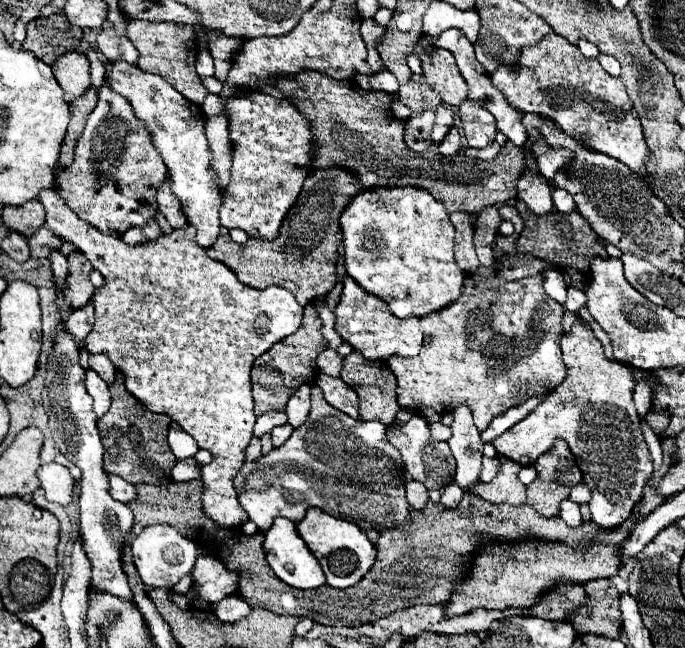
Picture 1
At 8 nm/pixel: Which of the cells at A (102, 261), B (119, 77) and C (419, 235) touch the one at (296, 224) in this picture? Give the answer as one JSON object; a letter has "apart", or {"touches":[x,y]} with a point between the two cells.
{"A":{"touches":[250,285]},"B":{"touches":[213,243]},"C":{"touches":[342,212]}}

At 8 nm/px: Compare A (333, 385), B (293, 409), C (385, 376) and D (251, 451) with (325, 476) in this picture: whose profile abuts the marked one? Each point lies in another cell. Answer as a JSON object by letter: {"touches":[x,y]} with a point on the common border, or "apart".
{"A":{"touches":[332,405]},"B":{"touches":[309,409]},"C":{"touches":[380,420]},"D":{"touches":[253,461]}}

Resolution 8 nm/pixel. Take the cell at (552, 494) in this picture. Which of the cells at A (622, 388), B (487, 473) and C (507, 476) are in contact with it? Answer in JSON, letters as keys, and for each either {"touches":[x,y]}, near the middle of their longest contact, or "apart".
{"A":{"touches":[572,454]},"B":"apart","C":{"touches":[526,494]}}

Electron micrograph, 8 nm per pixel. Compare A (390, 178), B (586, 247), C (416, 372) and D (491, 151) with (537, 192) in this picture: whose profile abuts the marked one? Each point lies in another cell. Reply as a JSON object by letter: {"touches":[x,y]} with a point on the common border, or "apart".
{"A":{"touches":[517,183]},"B":{"touches":[533,211]},"C":"apart","D":"apart"}

